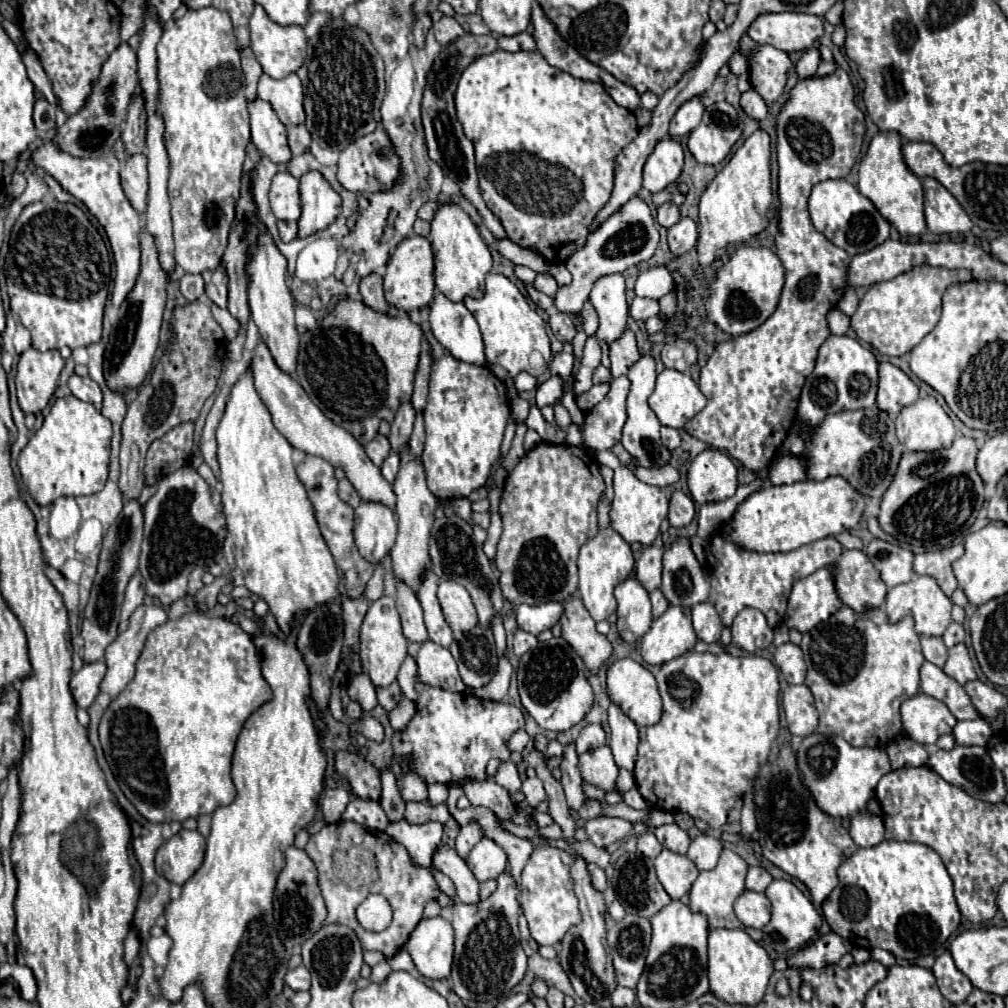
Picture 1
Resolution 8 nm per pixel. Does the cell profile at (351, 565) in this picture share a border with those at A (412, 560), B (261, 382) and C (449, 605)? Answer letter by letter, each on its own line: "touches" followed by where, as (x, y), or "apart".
A: apart
B: touches (320, 457)
C: apart

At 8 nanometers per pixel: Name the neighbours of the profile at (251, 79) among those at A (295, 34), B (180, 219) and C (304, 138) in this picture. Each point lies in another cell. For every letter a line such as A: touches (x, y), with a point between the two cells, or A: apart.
A: touches (256, 59)
B: touches (243, 76)
C: apart

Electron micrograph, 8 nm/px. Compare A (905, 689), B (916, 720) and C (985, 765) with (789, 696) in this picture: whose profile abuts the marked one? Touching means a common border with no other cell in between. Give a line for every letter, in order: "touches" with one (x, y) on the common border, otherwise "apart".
A: touches (814, 704)
B: apart
C: apart

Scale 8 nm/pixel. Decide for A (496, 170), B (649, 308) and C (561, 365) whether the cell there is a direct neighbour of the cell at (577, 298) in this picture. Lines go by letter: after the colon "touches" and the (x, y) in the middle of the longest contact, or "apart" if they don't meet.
A: touches (579, 249)
B: apart
C: apart

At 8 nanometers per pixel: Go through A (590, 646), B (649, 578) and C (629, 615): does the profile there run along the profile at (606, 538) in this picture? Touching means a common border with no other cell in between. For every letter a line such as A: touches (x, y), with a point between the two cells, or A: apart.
A: touches (586, 608)
B: touches (633, 565)
C: touches (614, 594)

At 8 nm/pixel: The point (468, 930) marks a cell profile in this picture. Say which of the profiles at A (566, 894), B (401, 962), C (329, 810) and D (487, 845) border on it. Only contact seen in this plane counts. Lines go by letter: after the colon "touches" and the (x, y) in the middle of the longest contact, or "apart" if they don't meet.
A: touches (518, 897)
B: apart
C: apart
D: touches (501, 873)

